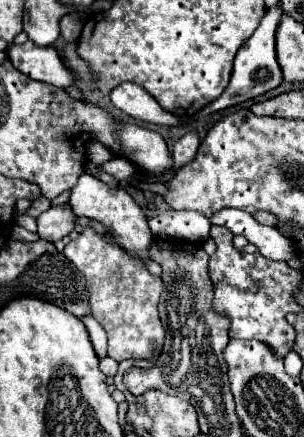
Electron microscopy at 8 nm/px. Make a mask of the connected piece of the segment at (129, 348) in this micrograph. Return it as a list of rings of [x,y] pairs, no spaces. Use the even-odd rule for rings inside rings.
[[[90,226],[84,228],[80,238],[76,242],[70,242],[64,248],[64,256],[80,270],[80,274],[86,278],[86,292],[88,292],[88,306],[92,316],[102,324],[102,328],[108,334],[108,356],[116,362],[126,358],[140,358],[140,360],[152,360],[164,346],[164,328],[158,318],[158,302],[162,296],[162,278],[150,276],[150,272],[144,268],[144,264],[132,260],[116,242],[110,242],[96,234]]]

